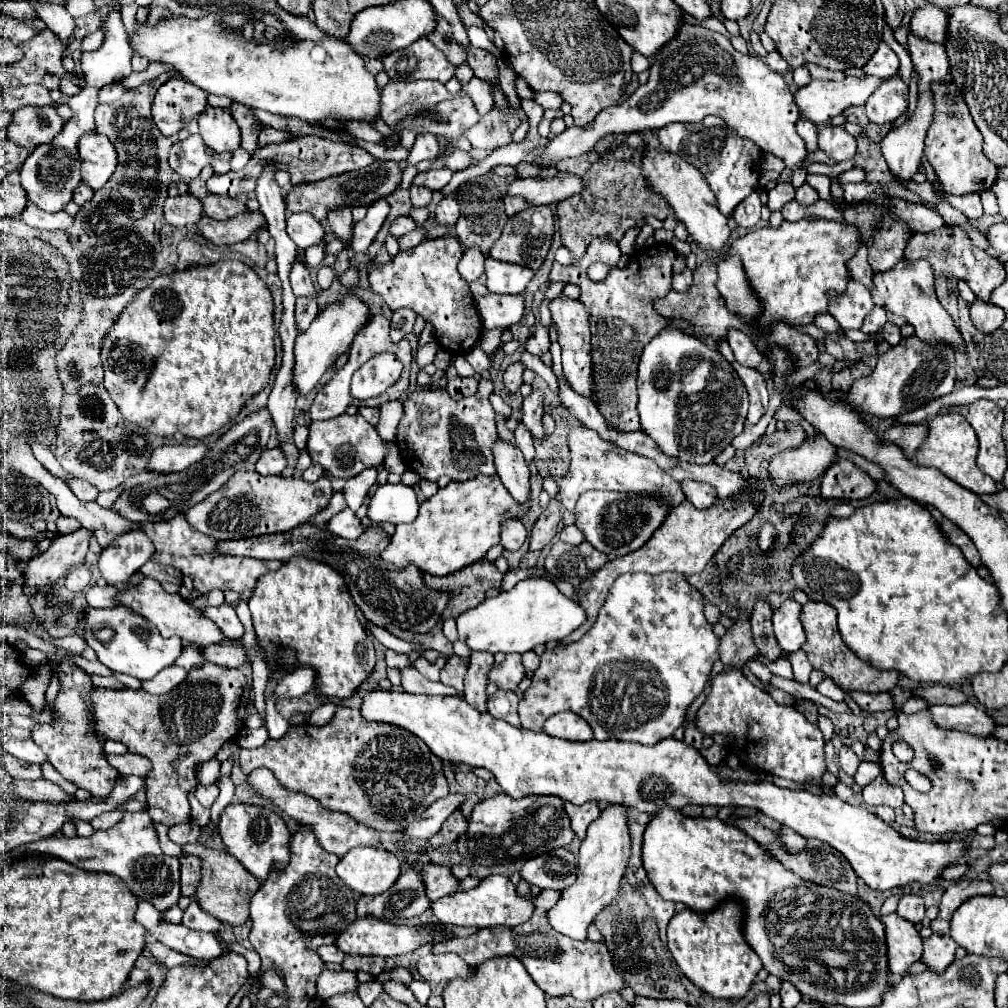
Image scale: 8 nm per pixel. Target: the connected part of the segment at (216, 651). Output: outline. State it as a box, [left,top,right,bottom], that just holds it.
[199,644,245,668]

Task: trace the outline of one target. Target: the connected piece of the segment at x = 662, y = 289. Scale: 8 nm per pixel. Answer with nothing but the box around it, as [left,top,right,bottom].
[549,240,677,430]

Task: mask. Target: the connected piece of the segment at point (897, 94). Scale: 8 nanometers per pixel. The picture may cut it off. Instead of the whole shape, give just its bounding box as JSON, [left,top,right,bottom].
[865,78,909,124]

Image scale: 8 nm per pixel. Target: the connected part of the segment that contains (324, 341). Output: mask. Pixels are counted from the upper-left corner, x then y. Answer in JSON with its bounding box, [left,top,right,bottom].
[295,292,371,394]

